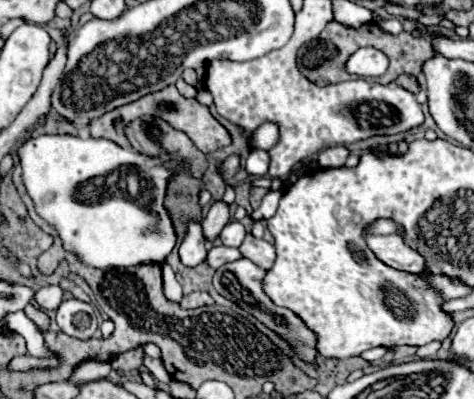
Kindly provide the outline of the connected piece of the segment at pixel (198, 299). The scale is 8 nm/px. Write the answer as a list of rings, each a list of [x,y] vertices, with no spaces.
[[[190,293],[190,295],[184,295],[180,305],[184,309],[194,309],[194,307],[204,307],[204,305],[212,305],[214,299],[208,295],[208,293]]]

